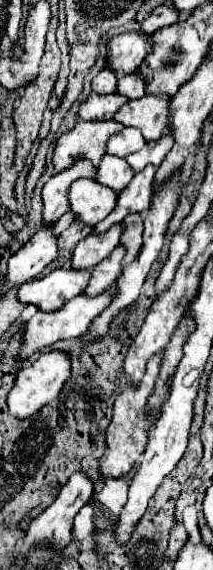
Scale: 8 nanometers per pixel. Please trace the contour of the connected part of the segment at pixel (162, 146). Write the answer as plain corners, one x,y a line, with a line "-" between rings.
167,132
167,134
161,136
159,140
147,142
139,152
129,154
125,160
133,166
135,172
141,172
147,164
159,166
159,164
165,160
165,156
167,156
167,152
171,150
171,146
173,146
173,132

